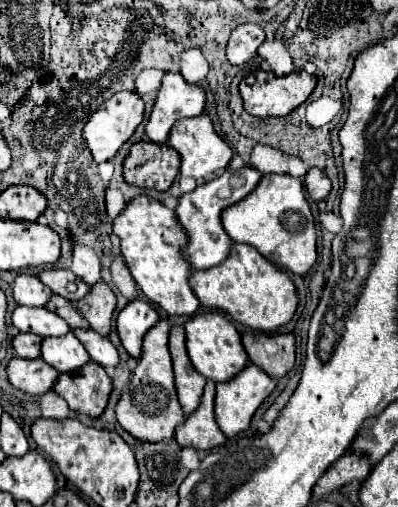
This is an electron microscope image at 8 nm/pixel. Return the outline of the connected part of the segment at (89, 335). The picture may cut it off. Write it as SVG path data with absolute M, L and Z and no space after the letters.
M80 328L74 330L74 336L82 342L86 352L90 354L92 362L96 362L96 364L100 364L104 368L118 366L118 362L120 362L118 350L114 348L114 344L108 338L100 336L94 330L80 330Z

